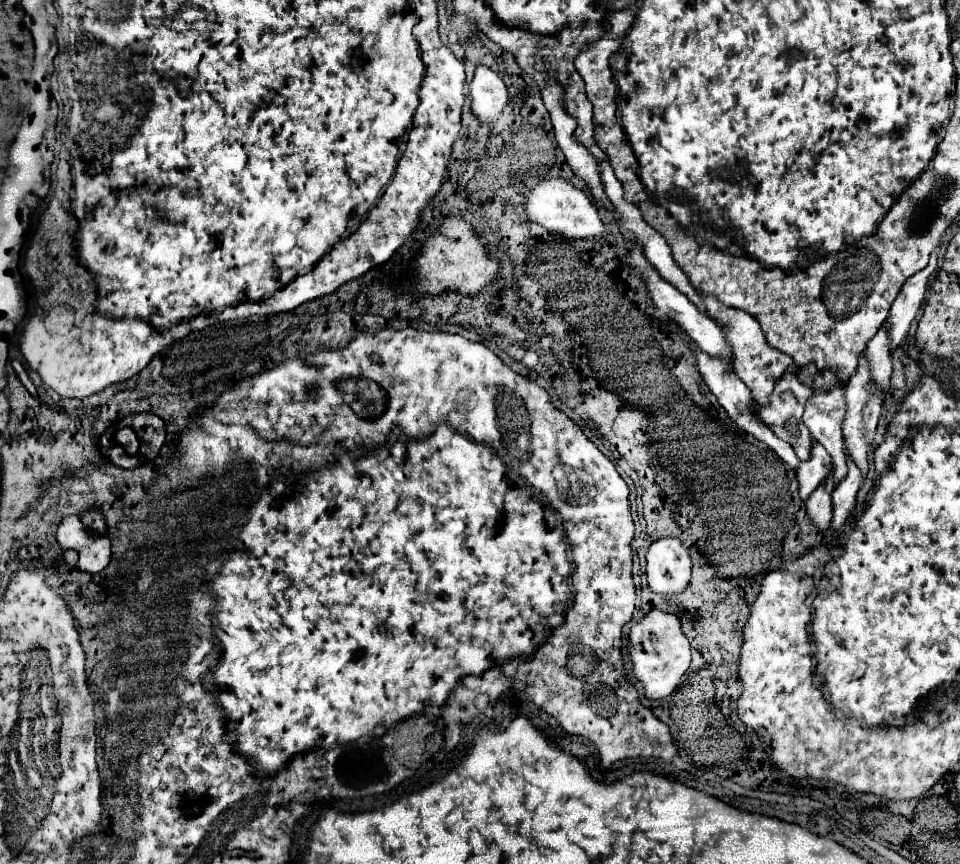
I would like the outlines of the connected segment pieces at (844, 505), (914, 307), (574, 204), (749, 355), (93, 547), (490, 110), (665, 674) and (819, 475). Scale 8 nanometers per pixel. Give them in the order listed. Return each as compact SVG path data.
M848 458L848 474L846 478L836 486L836 490L832 492L832 504L834 504L834 514L832 514L832 522L830 522L830 530L838 530L848 514L854 510L856 504L856 492L860 490L862 484L862 474L856 468L856 464Z
M938 248L932 252L928 268L916 272L912 278L908 278L908 282L904 282L900 294L896 296L896 300L892 304L892 310L890 310L890 314L888 314L886 322L884 322L884 328L888 332L892 350L896 350L898 344L904 340L912 320L916 318L916 314L918 314L920 306L922 306L922 300L924 300L924 294L926 294L928 276L934 274L936 260L938 260Z
M546 178L542 182L538 182L524 200L524 212L528 216L530 222L536 222L540 226L544 226L550 232L556 232L568 240L588 240L588 242L596 242L604 238L604 224L598 216L598 208L594 206L592 198L576 188L572 182L564 180L564 178Z
M702 296L704 302L706 302L706 308L708 308L708 314L716 320L716 322L722 322L726 328L724 328L724 334L732 346L732 352L734 352L734 370L736 370L736 376L750 388L752 392L752 398L756 400L758 406L768 406L768 398L774 390L774 384L778 378L784 376L786 370L798 370L798 366L792 362L792 358L788 358L786 354L774 350L768 346L762 330L760 330L760 324L756 322L754 316L750 316L748 312L742 312L742 310L734 310L734 308L728 308L724 304L720 304L716 298L710 298L710 296Z
M68 516L64 522L60 522L56 540L62 550L72 548L78 550L80 560L76 568L86 574L98 574L102 572L110 562L110 540L108 536L90 534L78 516Z
M478 66L470 82L472 112L480 122L496 122L502 114L502 108L508 104L508 90L500 74L492 72L488 66Z
M652 610L642 622L632 626L628 654L632 660L632 674L642 684L648 700L670 696L690 668L690 642L680 628L678 616L660 610Z
M816 442L812 448L812 456L806 462L800 462L798 470L796 470L796 478L798 478L798 494L800 498L806 502L808 496L824 482L824 478L832 472L832 462L828 452Z

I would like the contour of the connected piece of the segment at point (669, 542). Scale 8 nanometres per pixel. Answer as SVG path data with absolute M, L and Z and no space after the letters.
M678 538L656 540L646 552L648 586L656 594L680 594L688 588L692 560Z

